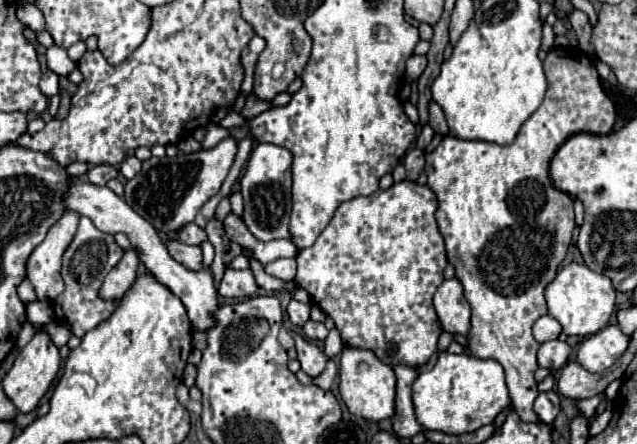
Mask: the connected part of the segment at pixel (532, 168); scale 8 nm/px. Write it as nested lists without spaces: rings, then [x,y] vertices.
[[[557,47],[543,59],[547,77],[547,95],[541,107],[523,123],[511,145],[463,141],[447,135],[439,147],[425,155],[427,187],[437,195],[437,223],[445,239],[447,259],[455,267],[457,279],[463,283],[465,299],[471,305],[471,329],[467,333],[469,353],[479,359],[499,361],[505,369],[511,405],[525,423],[539,423],[533,413],[533,401],[539,395],[533,373],[537,371],[539,343],[531,333],[531,325],[547,313],[543,289],[553,281],[561,261],[571,245],[575,227],[573,199],[555,189],[549,179],[549,161],[559,145],[575,133],[605,135],[615,123],[615,105],[605,95],[599,73],[587,55],[577,47]]]

